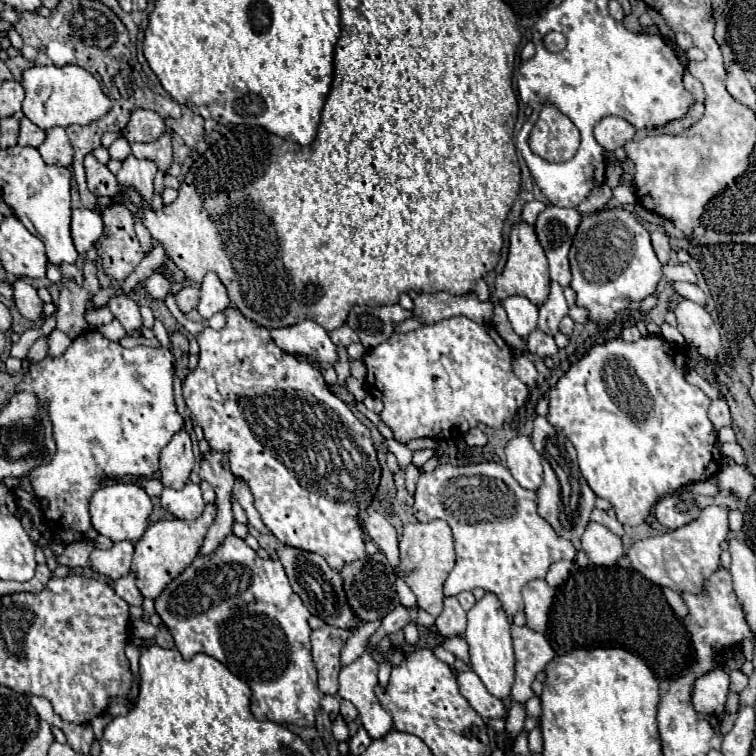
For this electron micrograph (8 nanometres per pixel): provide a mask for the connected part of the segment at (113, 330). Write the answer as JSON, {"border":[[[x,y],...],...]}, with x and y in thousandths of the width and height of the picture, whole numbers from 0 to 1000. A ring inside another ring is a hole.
{"border":[[[151,422],[151,425],[148,425],[148,427],[143,427],[143,430],[130,433],[130,438],[132,438],[138,446],[148,448],[148,451],[159,451],[159,448],[169,446],[169,440],[164,438],[164,433],[161,433],[161,427],[159,427],[156,422]]]}

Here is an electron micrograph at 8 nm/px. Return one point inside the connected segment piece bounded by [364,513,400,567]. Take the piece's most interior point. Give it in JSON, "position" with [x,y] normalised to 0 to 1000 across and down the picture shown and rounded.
{"position":[497,696]}

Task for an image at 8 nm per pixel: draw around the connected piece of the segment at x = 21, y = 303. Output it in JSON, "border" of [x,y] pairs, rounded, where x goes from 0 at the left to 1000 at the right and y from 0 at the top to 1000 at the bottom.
{"border":[[[21,369],[16,377],[19,377],[19,401],[21,401],[26,417],[40,422],[40,425],[50,425],[56,419],[56,414],[58,414],[56,411],[58,401],[50,393],[48,382],[42,377],[32,374],[29,369]]]}

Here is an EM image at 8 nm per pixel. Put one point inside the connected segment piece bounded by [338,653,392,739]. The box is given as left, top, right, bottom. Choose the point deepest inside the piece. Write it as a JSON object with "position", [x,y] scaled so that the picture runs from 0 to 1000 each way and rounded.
{"position":[472,901]}

